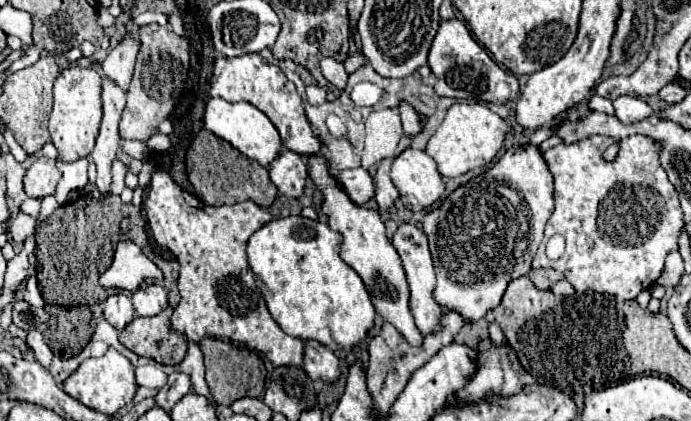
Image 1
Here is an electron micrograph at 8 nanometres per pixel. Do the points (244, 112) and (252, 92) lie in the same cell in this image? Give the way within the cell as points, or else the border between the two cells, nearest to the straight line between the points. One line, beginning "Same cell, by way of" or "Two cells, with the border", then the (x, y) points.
Two cells, with the border (221, 97), (231, 103), (251, 103), (259, 111), (265, 113), (271, 121)

